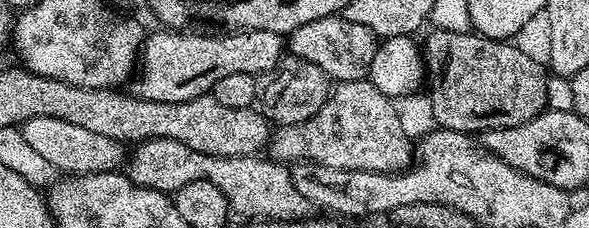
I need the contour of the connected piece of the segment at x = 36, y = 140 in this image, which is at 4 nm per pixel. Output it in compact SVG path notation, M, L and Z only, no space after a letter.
M51 117L28 119L22 122L20 128L29 146L59 174L108 173L119 168L118 160L122 157L124 145L116 139L108 139L108 135L95 135L84 127L75 127L72 123L64 123L64 119Z

